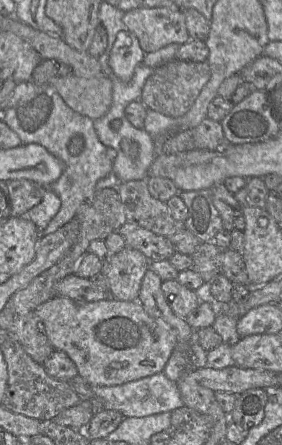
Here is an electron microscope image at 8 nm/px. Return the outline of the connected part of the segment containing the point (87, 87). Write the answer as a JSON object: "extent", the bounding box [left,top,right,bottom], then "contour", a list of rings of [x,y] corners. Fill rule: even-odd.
{"extent":[48,75,112,120],"contour":[[[69,75],[51,78],[48,85],[59,93],[64,102],[72,110],[92,120],[104,116],[112,104],[112,81],[106,76],[83,78]]]}

